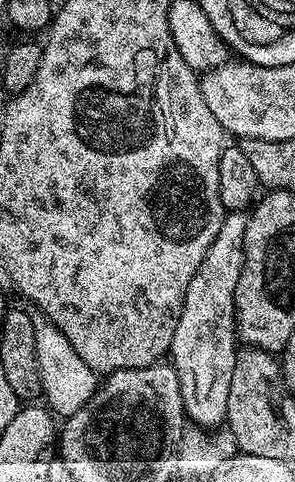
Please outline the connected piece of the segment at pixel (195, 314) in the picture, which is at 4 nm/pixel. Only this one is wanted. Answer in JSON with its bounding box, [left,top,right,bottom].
[170,212,248,428]

